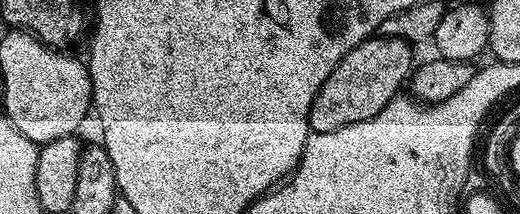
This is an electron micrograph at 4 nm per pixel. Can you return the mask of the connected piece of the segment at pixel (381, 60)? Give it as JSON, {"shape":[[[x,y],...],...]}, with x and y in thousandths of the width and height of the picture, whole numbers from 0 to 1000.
{"shape":[[[715,173],[688,201],[644,308],[633,360],[613,407],[598,486],[598,556],[623,598],[679,575],[685,556],[708,556],[762,458],[767,397],[794,327],[790,220],[775,182],[729,182]]]}

